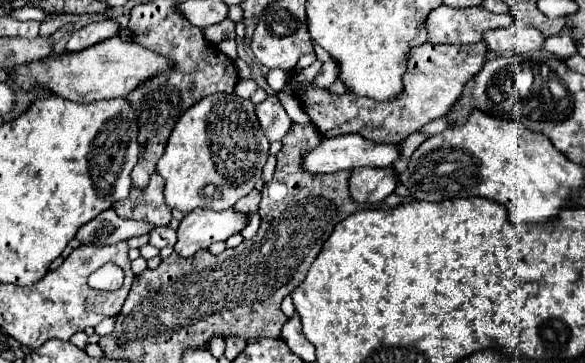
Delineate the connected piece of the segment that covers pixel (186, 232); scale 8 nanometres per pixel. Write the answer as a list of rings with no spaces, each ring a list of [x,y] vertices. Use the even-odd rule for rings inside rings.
[[[197,208],[179,224],[179,238],[175,244],[175,252],[179,256],[191,256],[201,248],[209,248],[213,242],[227,240],[229,236],[241,232],[249,224],[249,216],[243,212],[229,210],[209,210],[209,208]]]

